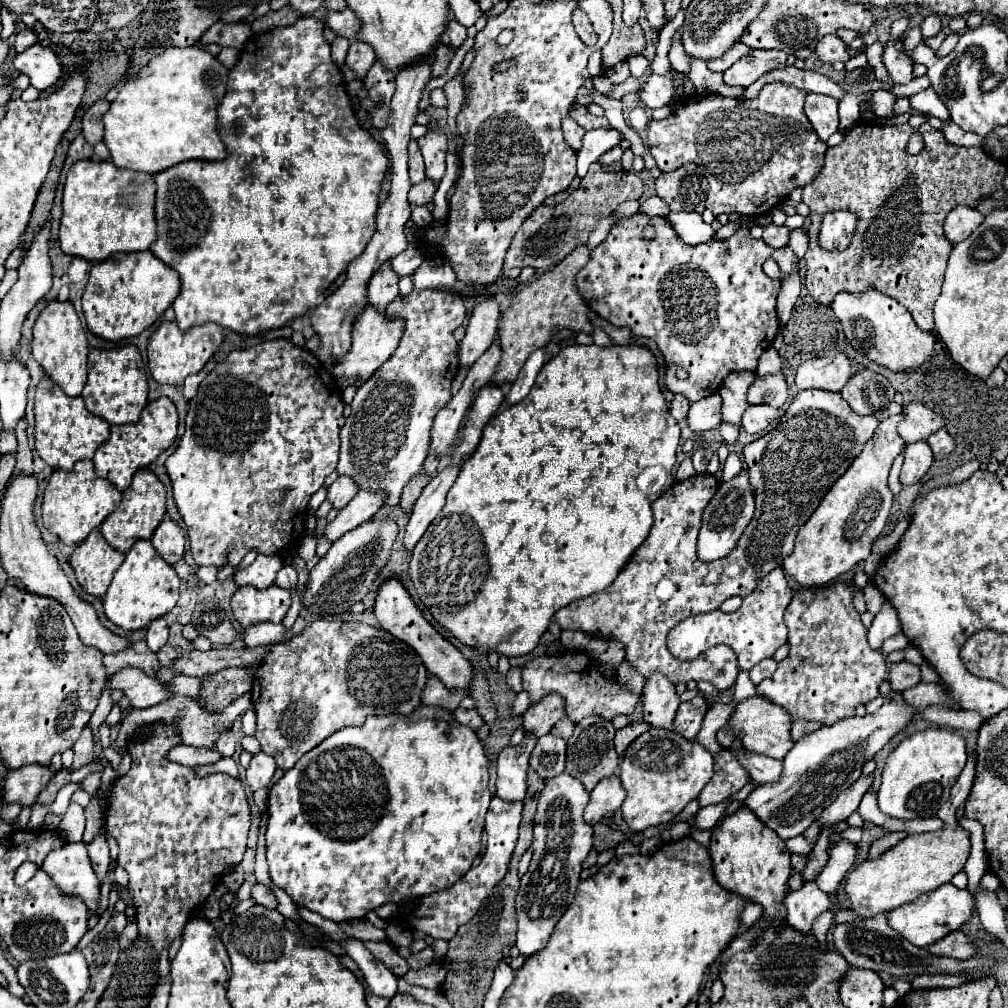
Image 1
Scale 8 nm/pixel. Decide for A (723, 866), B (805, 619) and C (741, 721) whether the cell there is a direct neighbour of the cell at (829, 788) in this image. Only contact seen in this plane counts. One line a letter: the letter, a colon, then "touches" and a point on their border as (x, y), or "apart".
A: touches (763, 821)
B: touches (840, 720)
C: touches (789, 751)

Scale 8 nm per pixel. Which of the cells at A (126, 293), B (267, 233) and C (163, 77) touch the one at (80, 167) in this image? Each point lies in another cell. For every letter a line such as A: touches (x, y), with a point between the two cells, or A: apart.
A: touches (118, 252)
B: touches (154, 211)
C: touches (130, 168)

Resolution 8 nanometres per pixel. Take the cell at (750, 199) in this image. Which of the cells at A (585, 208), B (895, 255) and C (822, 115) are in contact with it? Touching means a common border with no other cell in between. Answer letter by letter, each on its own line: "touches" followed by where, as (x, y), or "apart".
A: apart
B: touches (820, 170)
C: touches (810, 122)

